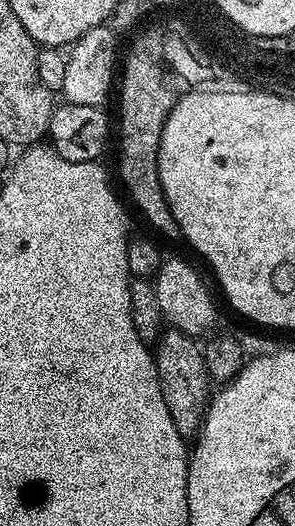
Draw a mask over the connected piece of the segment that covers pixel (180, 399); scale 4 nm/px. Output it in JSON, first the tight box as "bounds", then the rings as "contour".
{"bounds":[154,330,210,437],"contour":[[[168,330],[168,333],[165,331],[159,337],[156,346],[154,359],[162,386],[162,398],[166,398],[166,406],[174,418],[174,426],[178,426],[181,436],[195,437],[204,422],[204,414],[208,410],[210,399],[210,391],[208,392],[210,377],[201,345],[185,332]]]}

